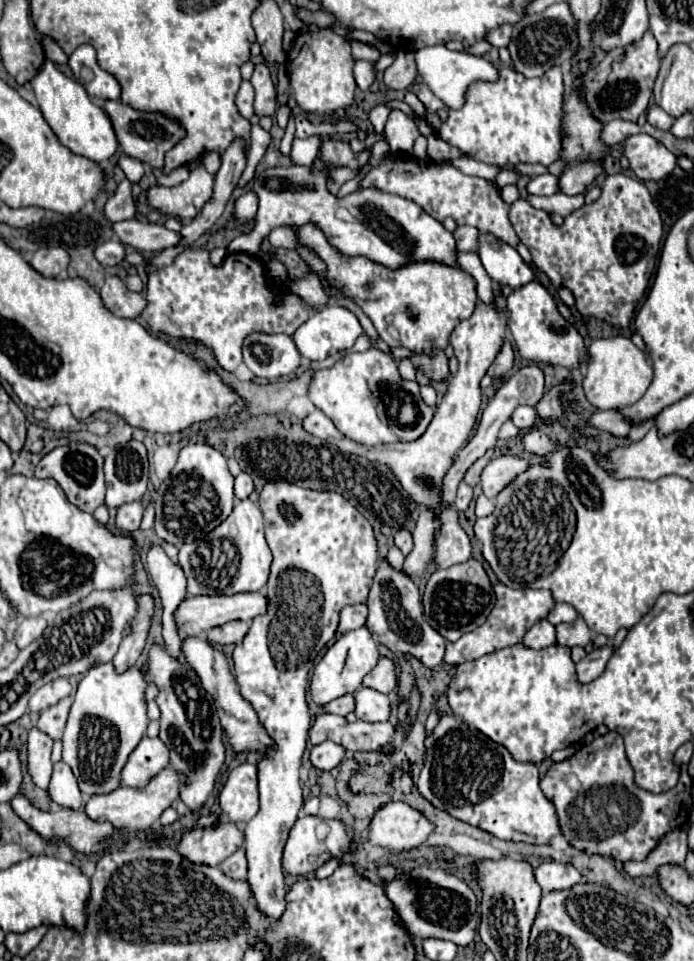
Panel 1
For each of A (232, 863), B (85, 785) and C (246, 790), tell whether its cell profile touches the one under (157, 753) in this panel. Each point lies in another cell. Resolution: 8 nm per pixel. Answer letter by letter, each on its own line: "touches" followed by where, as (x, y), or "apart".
A: apart
B: touches (129, 756)
C: apart

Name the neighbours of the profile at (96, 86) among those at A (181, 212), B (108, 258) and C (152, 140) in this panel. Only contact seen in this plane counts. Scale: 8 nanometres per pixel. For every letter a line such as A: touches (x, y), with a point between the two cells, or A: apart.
A: apart
B: apart
C: touches (111, 99)

